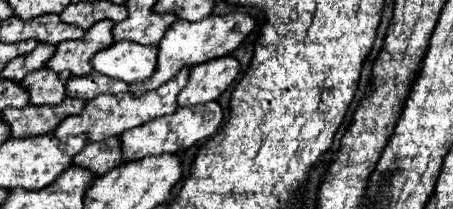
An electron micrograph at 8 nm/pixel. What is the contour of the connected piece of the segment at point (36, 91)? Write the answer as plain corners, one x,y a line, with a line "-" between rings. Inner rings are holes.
39,68
21,80
21,86
29,92
31,106
59,104
65,98
65,82
49,68

